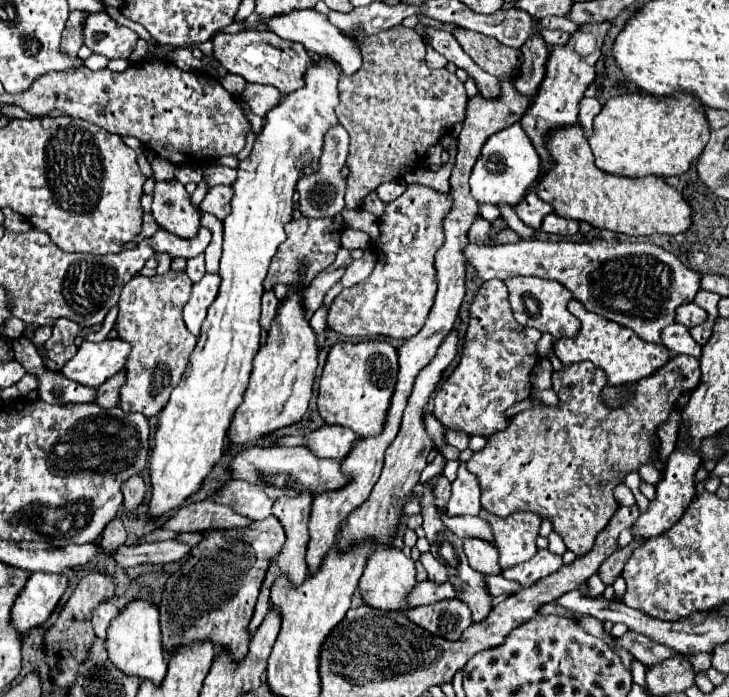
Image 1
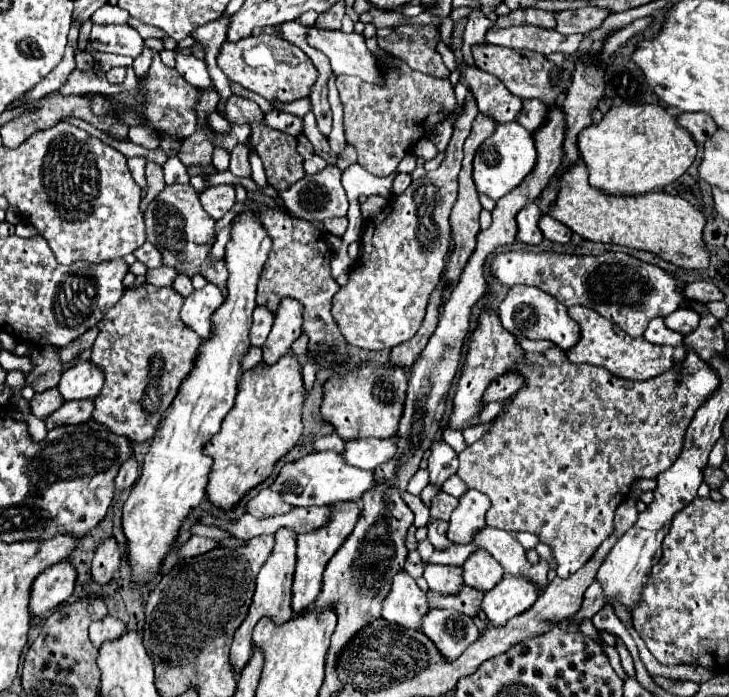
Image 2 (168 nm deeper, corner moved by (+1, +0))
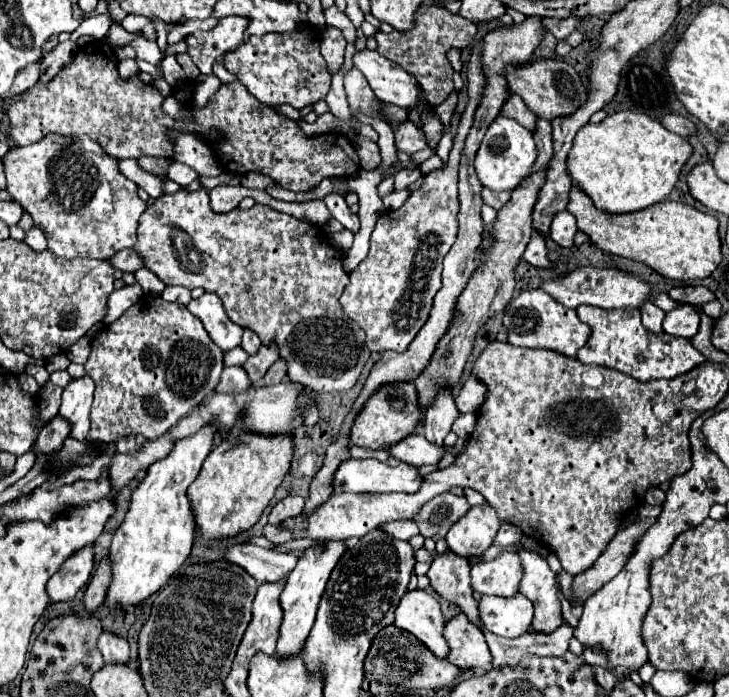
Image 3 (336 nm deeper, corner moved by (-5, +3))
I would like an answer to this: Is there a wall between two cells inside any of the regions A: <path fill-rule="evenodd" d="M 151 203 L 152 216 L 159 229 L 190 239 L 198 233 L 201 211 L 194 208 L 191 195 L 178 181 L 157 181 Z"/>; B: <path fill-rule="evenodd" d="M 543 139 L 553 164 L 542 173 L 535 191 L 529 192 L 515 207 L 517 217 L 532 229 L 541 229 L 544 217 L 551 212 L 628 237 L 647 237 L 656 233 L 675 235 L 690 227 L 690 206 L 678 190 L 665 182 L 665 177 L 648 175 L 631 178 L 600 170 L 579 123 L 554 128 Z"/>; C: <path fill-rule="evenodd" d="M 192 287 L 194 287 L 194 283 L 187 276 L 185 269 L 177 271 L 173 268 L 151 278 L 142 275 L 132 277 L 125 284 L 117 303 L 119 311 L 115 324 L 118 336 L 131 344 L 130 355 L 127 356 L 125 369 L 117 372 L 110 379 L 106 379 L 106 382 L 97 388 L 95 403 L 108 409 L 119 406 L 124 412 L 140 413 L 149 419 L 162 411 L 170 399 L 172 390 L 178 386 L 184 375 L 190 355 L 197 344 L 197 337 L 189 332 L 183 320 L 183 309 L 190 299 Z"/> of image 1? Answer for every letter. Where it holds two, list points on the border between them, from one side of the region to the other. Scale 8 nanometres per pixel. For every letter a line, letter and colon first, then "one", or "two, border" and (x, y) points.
A: one
B: two, border (535, 191), (550, 204), (553, 211)
C: two, border (125, 368), (126, 379), (118, 390), (119, 405)

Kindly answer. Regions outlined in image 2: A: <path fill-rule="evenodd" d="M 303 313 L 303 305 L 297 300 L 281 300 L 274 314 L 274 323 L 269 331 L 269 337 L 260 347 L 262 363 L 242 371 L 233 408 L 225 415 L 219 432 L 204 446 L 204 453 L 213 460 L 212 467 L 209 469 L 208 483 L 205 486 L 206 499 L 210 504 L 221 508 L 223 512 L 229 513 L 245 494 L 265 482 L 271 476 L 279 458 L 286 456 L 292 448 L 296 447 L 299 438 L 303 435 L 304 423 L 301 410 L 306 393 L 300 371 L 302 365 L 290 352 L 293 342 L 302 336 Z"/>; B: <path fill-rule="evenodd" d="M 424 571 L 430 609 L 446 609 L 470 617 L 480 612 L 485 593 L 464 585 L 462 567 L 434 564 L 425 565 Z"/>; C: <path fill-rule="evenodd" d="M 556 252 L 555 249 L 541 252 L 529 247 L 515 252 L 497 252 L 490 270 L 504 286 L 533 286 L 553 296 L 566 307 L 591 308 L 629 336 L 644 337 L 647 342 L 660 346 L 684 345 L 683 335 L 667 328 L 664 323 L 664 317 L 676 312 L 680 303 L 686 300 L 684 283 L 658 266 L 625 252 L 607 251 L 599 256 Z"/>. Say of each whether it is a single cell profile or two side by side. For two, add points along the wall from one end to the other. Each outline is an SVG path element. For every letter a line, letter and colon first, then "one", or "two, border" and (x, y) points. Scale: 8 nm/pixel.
A: two, border (289, 351), (275, 363), (262, 363)
B: two, border (463, 584), (460, 591), (455, 594), (440, 594), (428, 591)
C: two, border (663, 317), (655, 316), (644, 329), (644, 336)

